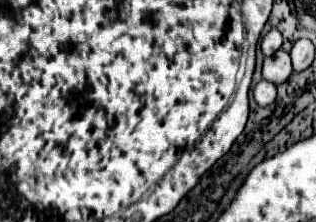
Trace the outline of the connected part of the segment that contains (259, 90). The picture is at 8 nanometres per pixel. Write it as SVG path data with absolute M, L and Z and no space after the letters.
M261 80L255 84L253 88L253 98L259 106L269 106L277 96L277 90L275 90L275 84L269 84L267 80Z

